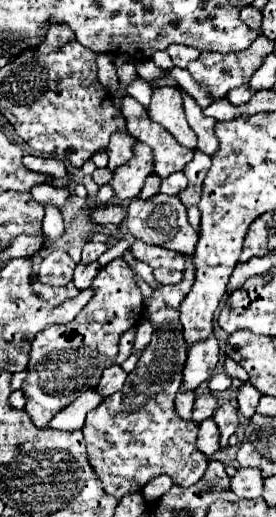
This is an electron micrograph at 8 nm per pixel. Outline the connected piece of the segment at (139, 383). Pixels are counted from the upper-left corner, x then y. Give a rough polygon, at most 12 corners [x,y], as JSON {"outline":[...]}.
{"outline":[[179,284],[145,304],[153,338],[123,388],[87,414],[87,458],[117,500],[207,468],[175,412],[187,344]]}

